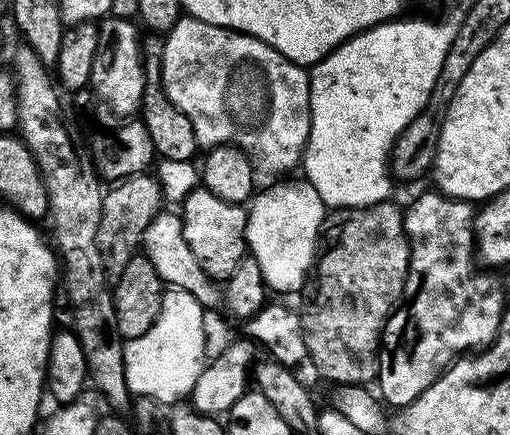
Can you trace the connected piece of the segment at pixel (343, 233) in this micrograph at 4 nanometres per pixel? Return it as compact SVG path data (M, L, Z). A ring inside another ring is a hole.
M392 203L370 204L366 208L342 208L327 217L322 247L314 264L314 275L306 288L308 301L299 313L307 359L313 360L324 376L346 376L342 378L355 378L360 382L377 379L378 353L390 320L388 315L399 302L404 287L410 284L408 267L412 246L404 229L401 205Z

